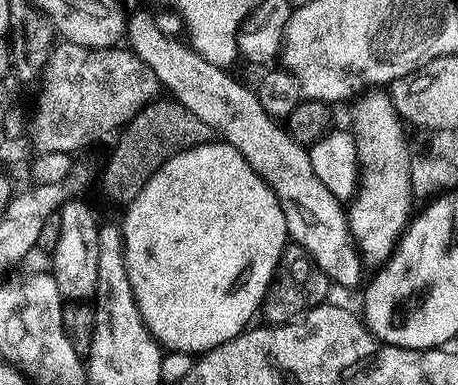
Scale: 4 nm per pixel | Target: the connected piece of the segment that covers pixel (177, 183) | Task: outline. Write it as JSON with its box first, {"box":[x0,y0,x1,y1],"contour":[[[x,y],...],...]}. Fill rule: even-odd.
{"box":[123,142,289,354],"contour":[[[210,142],[186,152],[178,152],[152,176],[147,182],[147,186],[143,186],[143,190],[139,190],[136,198],[128,201],[126,208],[129,209],[125,212],[123,255],[127,266],[127,278],[131,282],[131,290],[135,294],[139,314],[149,328],[149,333],[153,335],[153,339],[161,345],[162,349],[170,352],[204,354],[215,346],[235,338],[240,332],[246,331],[250,327],[249,319],[255,314],[257,316],[262,307],[265,292],[272,282],[277,263],[279,263],[280,256],[289,240],[289,231],[287,222],[283,218],[283,210],[279,206],[279,198],[271,190],[271,186],[267,186],[267,182],[263,182],[263,178],[259,178],[259,174],[255,174],[255,170],[251,170],[251,166],[245,161],[243,154],[239,154],[239,150],[235,150],[230,144],[224,142]]]}

